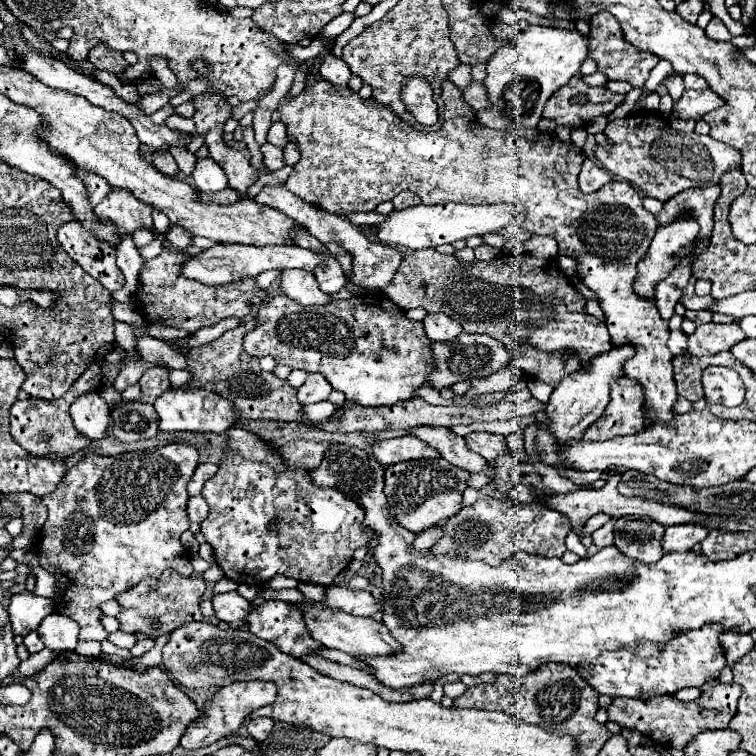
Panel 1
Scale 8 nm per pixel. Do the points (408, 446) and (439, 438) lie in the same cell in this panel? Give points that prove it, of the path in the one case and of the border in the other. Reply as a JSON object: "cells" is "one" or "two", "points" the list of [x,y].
{"cells":"two","points":[[409,434],[418,437],[418,439],[427,443],[430,447],[437,449],[441,456]]}

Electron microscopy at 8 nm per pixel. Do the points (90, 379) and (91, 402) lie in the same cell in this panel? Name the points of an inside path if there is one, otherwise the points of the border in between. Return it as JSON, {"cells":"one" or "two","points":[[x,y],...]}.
{"cells":"two","points":[[91,441],[91,439],[82,435],[74,427],[69,410],[72,403],[78,397],[84,396],[87,392],[100,392]]}

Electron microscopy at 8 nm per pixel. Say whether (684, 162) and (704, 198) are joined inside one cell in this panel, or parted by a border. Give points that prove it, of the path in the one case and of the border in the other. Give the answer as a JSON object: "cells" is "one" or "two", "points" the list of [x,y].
{"cells":"two","points":[[664,203],[666,201],[669,201],[672,197],[675,197],[678,193],[684,192],[686,189],[708,188],[719,185]]}

